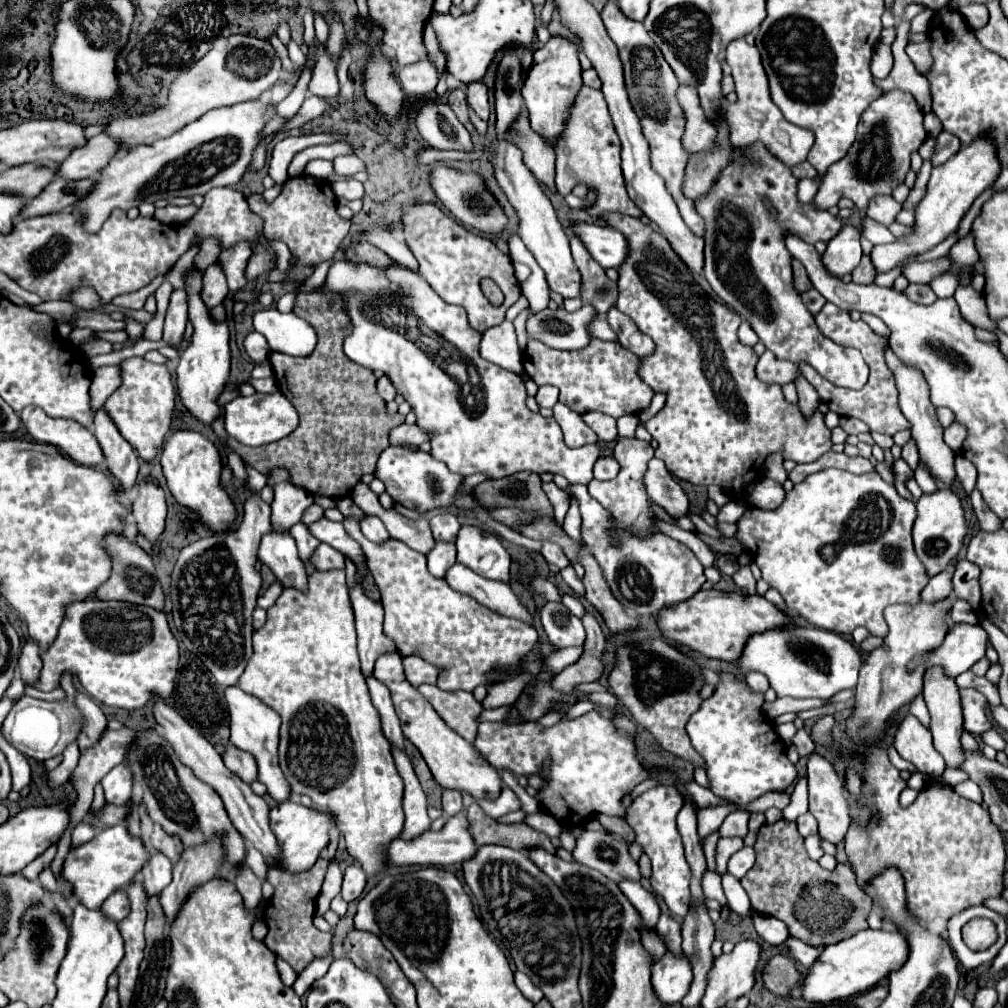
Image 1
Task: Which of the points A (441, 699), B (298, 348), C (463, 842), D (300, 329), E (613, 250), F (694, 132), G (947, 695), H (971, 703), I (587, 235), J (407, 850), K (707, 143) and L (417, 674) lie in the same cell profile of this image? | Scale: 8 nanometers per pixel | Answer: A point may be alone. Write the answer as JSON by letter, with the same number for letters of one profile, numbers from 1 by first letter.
{"A":1,"B":2,"C":3,"D":2,"E":4,"F":5,"G":6,"H":7,"I":4,"J":3,"K":5,"L":8}

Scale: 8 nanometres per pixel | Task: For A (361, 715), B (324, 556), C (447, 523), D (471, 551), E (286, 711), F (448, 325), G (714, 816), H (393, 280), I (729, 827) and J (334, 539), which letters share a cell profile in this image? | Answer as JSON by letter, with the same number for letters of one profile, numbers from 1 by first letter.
{"A":1,"B":2,"C":3,"D":4,"E":1,"F":5,"G":6,"H":5,"I":7,"J":8}

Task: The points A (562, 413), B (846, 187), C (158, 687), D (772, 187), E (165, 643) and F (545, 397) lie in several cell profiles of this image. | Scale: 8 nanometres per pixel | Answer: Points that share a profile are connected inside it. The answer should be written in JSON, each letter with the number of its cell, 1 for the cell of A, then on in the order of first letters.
{"A":1,"B":2,"C":3,"D":4,"E":3,"F":5}

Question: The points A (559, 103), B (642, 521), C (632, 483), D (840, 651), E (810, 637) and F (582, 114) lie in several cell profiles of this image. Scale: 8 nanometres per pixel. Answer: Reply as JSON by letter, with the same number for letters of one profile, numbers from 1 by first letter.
{"A":1,"B":2,"C":2,"D":3,"E":3,"F":4}

